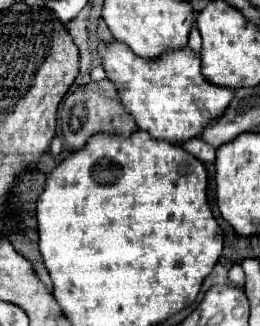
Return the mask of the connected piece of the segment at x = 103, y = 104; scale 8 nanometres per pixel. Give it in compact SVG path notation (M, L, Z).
M109 80L103 82L89 82L85 86L79 86L75 92L67 96L61 108L61 140L69 152L81 150L87 140L95 134L107 134L107 136L131 136L135 132L135 122L129 112L117 102L115 86Z

